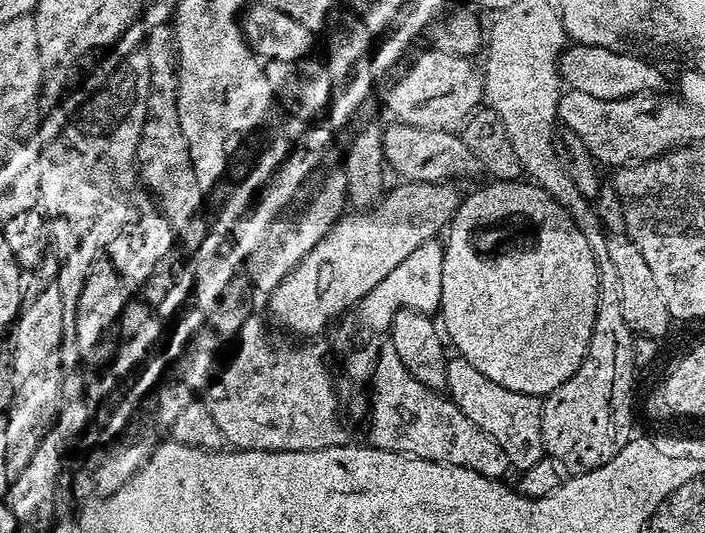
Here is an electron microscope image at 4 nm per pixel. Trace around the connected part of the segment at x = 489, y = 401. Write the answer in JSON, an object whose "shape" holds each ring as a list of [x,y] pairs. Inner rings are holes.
{"shape":[[[459,358],[449,359],[445,369],[446,396],[456,405],[464,417],[485,434],[504,451],[505,458],[513,469],[523,470],[534,466],[544,456],[542,434],[540,433],[541,397],[530,394],[518,394],[490,382],[470,362]]]}

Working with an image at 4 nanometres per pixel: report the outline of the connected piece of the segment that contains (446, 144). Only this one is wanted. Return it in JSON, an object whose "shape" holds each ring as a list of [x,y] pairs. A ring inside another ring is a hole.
{"shape":[[[392,122],[389,125],[389,128],[387,125],[383,129],[380,137],[380,149],[384,152],[385,165],[391,171],[393,168],[400,175],[401,181],[409,184],[456,182],[459,181],[459,176],[467,174],[468,164],[473,163],[472,156],[455,131],[422,130],[399,122]]]}

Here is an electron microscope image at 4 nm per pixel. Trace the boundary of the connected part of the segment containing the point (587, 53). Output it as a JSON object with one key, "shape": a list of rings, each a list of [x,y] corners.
{"shape":[[[573,43],[565,47],[560,55],[560,79],[573,92],[590,94],[590,98],[602,98],[603,100],[625,100],[631,96],[646,96],[660,94],[665,91],[664,76],[655,68],[655,63],[641,58],[631,52],[615,52],[602,46],[586,46]]]}

